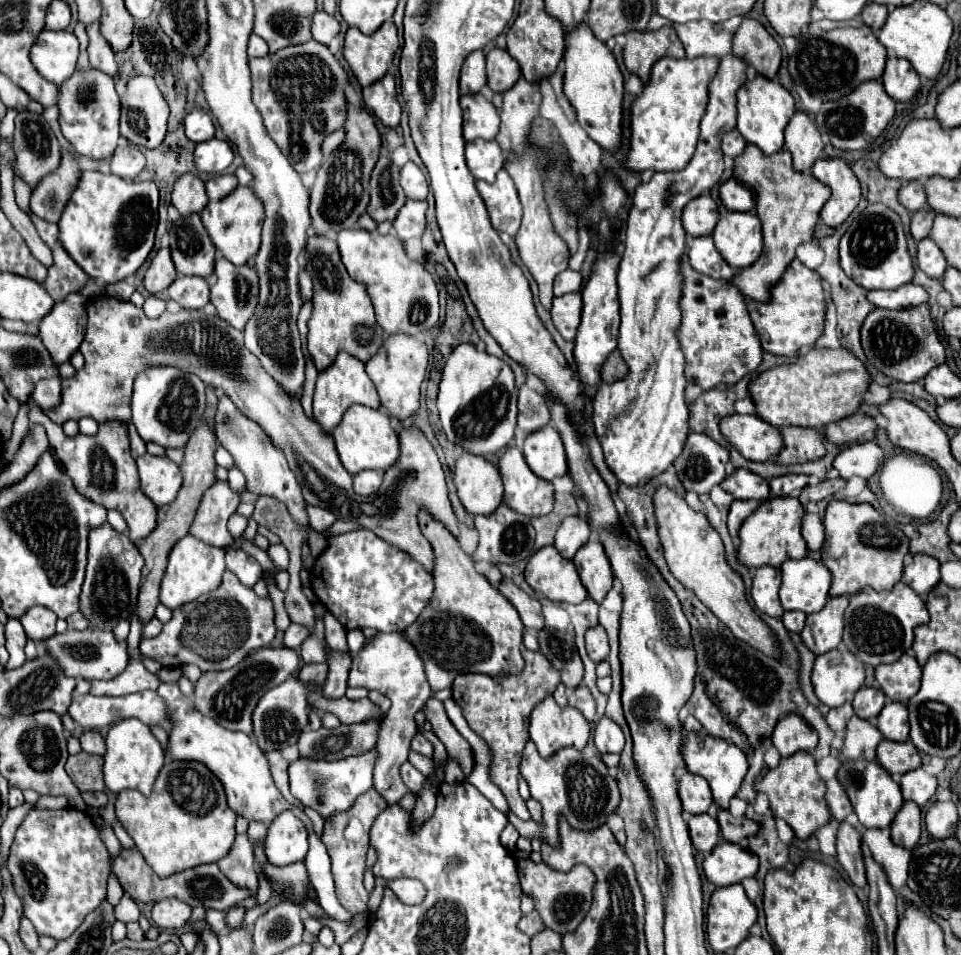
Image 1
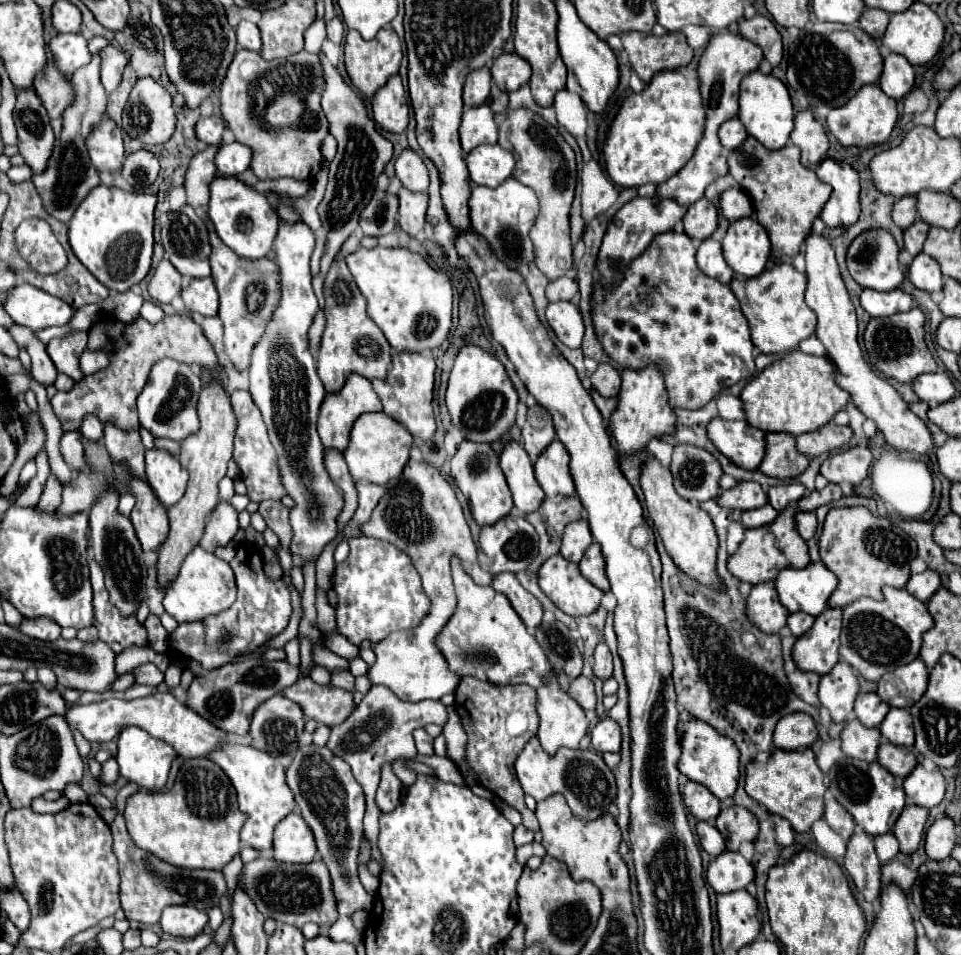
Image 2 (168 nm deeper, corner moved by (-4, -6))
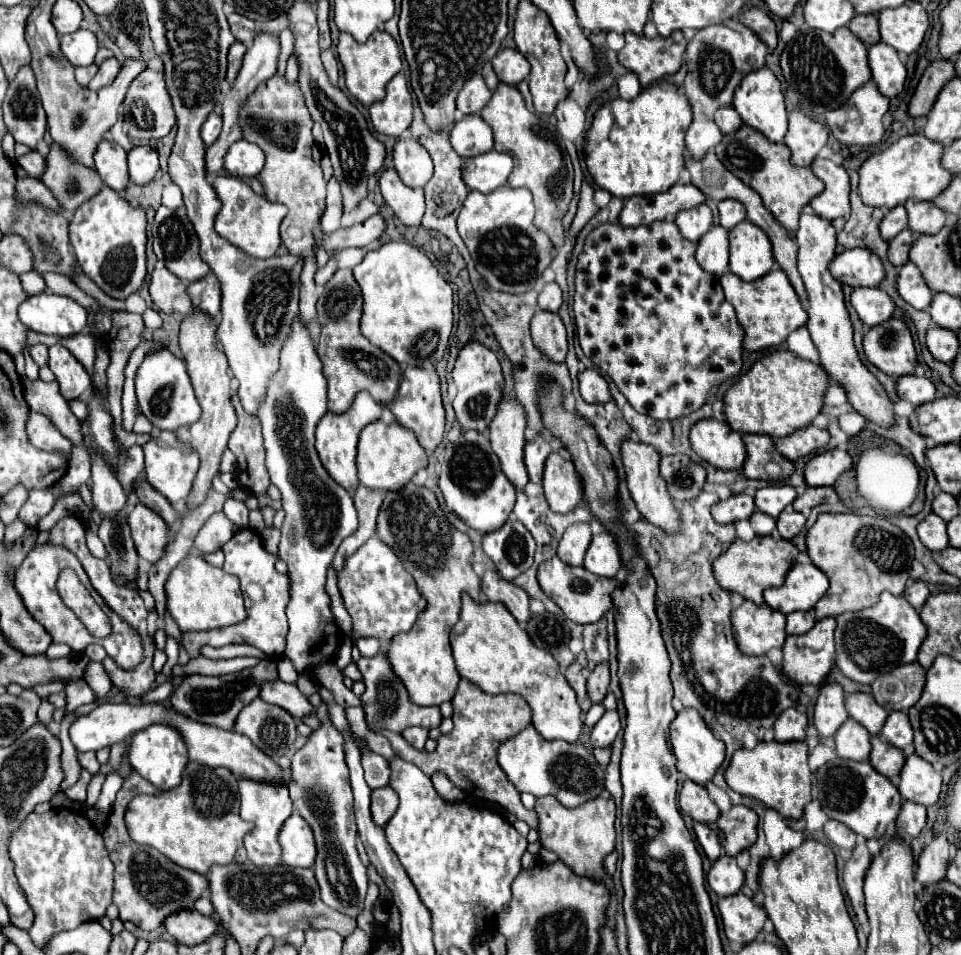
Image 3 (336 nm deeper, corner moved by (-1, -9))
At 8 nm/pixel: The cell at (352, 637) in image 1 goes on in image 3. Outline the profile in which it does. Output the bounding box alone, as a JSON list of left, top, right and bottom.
[357,638,381,658]

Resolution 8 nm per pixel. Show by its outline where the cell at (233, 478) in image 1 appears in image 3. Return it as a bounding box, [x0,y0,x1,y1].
[223,498,249,526]

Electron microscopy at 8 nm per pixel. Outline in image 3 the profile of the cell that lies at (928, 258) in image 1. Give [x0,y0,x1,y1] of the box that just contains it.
[899,262,933,310]

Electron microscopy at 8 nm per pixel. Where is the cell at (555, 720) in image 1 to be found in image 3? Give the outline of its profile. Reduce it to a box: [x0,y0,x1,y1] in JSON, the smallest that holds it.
[451,594,583,744]

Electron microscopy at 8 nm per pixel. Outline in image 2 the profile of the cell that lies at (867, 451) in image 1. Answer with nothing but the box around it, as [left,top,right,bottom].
[820,447,872,485]

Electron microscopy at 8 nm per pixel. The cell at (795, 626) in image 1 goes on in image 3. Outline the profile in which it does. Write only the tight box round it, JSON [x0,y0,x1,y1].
[787,612,815,634]

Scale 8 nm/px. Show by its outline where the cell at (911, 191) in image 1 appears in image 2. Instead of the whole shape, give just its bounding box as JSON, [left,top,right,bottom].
[892,197,916,229]

